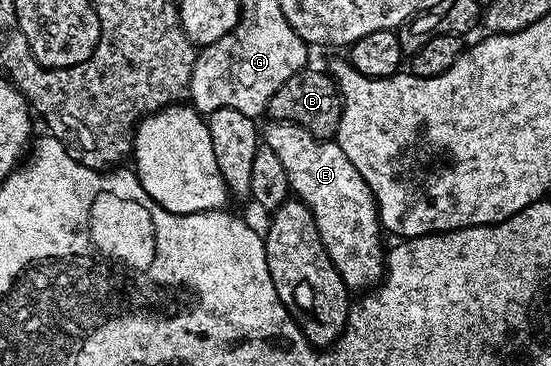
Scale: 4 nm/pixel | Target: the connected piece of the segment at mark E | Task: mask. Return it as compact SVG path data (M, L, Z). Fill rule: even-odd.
M274 121L264 129L264 144L272 147L280 158L291 194L312 211L324 251L328 251L328 259L332 259L336 271L340 271L347 289L369 291L375 288L384 272L384 230L372 191L360 171L352 167L352 159L344 155L337 140L321 141L304 131L304 127L286 121Z

